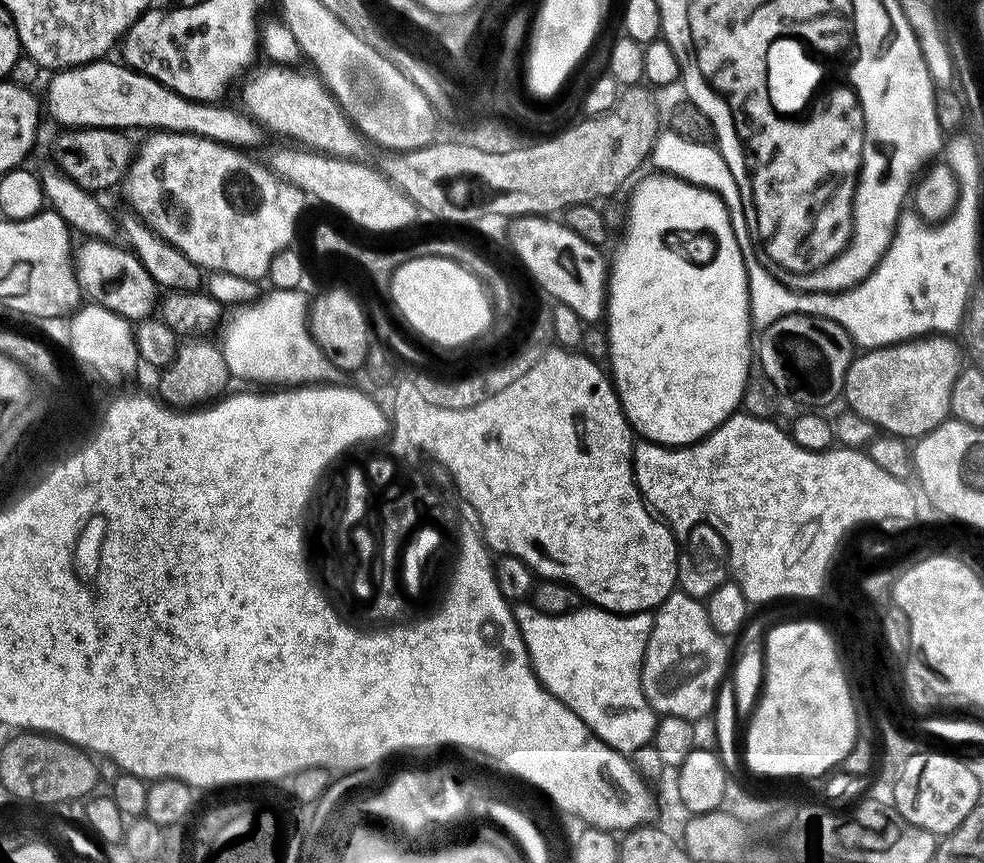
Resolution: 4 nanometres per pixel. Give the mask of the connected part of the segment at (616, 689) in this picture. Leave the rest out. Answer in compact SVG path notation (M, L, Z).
M520 602L514 608L522 638L526 642L532 669L540 684L554 698L558 698L602 742L625 754L637 752L651 741L656 733L657 713L646 702L640 685L640 667L646 654L646 642L652 629L652 612L631 612L622 616L619 612L607 612L604 608L581 606L576 611L560 616L540 613L531 603Z

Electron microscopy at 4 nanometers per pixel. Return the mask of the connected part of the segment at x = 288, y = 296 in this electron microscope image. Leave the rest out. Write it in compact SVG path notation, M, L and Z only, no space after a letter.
M300 288L268 292L264 298L231 309L223 323L220 349L229 375L252 382L274 381L278 386L339 383L342 378L340 369L326 358L309 333L309 296Z

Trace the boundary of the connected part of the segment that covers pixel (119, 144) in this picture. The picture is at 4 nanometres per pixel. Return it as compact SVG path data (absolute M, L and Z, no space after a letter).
M70 128L59 134L61 136L52 148L51 159L79 188L93 194L100 194L103 188L115 189L133 162L134 144L128 141L127 131L115 128Z

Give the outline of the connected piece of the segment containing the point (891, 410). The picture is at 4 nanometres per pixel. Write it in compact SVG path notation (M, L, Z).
M929 334L857 355L846 370L842 400L877 429L895 437L919 438L949 419L950 394L962 371L962 348L948 334Z

